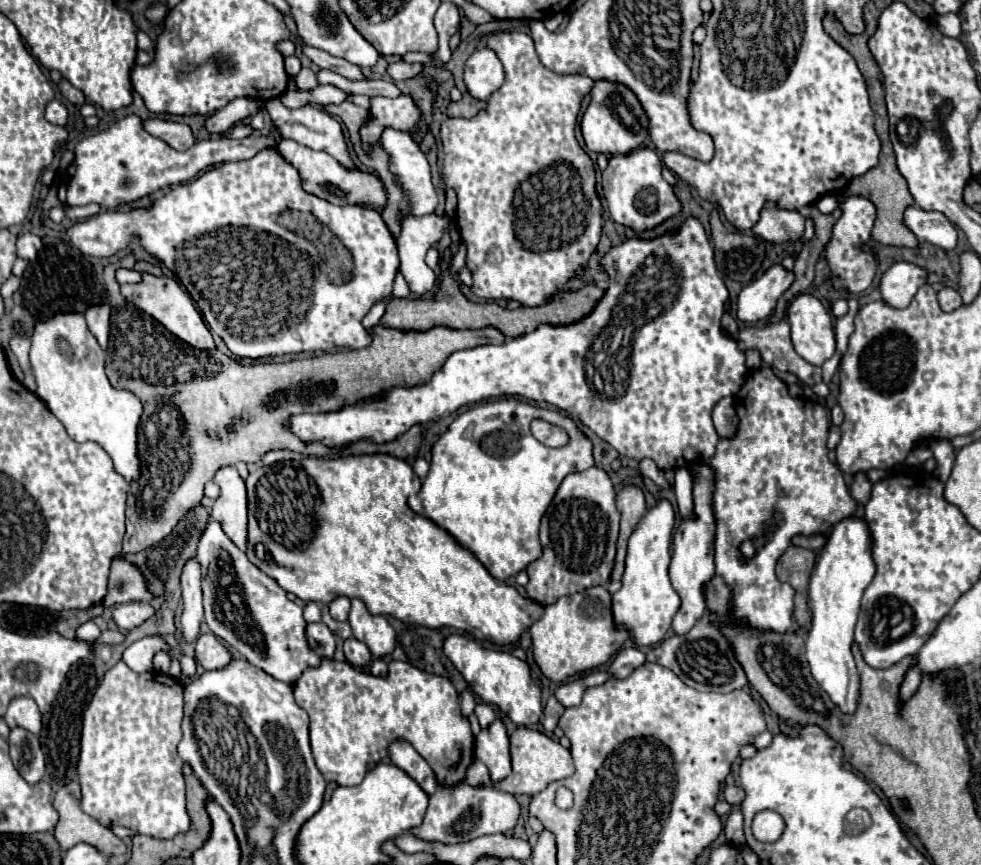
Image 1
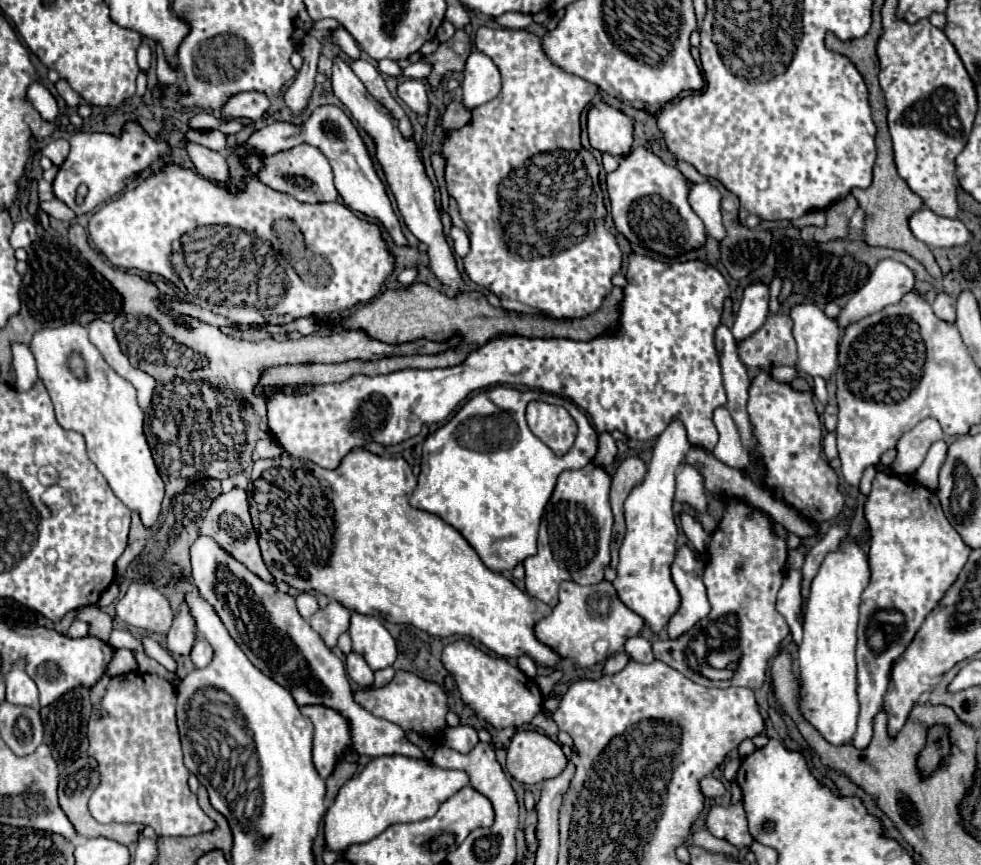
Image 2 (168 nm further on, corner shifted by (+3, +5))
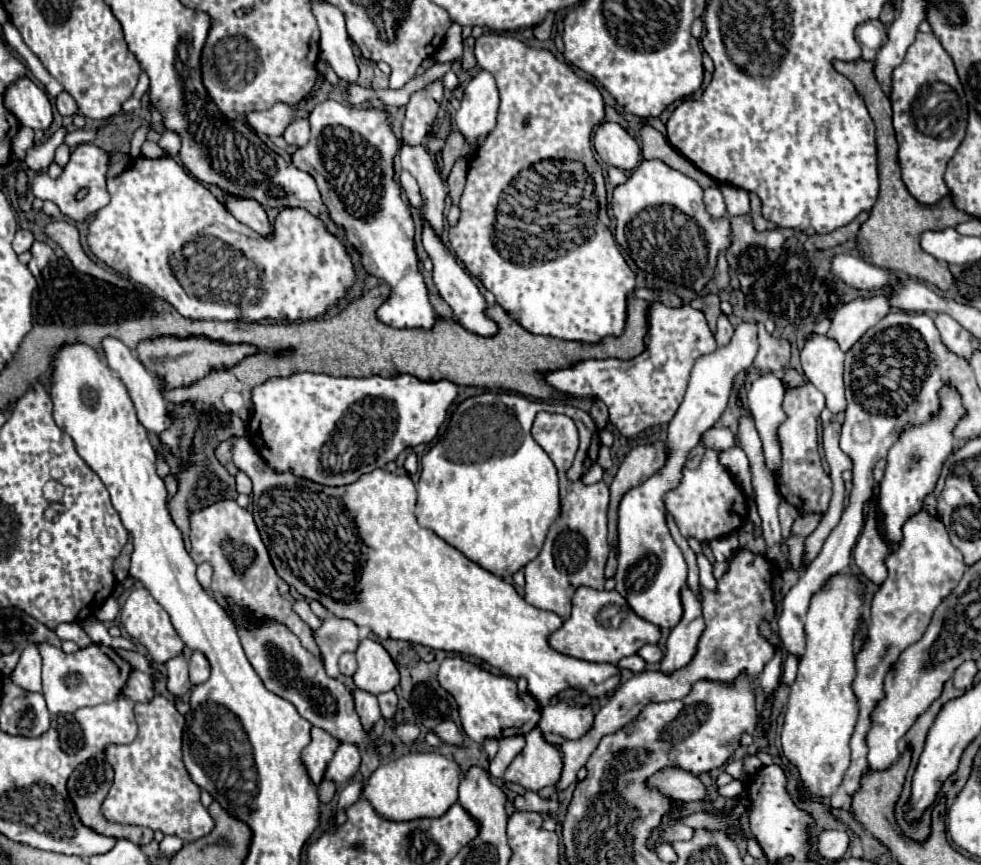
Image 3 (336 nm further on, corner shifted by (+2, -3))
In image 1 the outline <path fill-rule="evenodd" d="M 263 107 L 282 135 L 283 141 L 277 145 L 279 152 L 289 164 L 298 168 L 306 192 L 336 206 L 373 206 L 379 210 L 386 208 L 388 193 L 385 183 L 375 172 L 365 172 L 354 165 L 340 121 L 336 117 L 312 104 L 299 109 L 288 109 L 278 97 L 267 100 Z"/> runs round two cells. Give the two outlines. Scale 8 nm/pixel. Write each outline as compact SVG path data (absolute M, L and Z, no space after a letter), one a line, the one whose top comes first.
M278 97L267 100L263 107L271 116L270 119L273 125L277 128L283 139L293 140L302 144L302 146L308 146L312 150L327 152L327 154L336 158L346 168L351 168L354 165L353 158L348 151L348 144L344 139L344 132L341 129L340 121L333 117L332 114L326 112L324 108L306 104L299 109L288 109L283 106Z
M283 139L277 147L283 158L298 168L302 186L306 192L311 192L336 206L373 206L379 210L386 208L388 193L385 183L375 172L365 172L356 165L346 168L327 152L312 150L290 139Z

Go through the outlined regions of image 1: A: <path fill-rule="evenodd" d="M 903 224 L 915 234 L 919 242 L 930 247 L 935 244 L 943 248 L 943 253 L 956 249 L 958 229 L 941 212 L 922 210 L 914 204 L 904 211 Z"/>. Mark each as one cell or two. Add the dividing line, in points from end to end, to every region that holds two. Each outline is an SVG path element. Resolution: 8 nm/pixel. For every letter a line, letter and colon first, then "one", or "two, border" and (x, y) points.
A: one

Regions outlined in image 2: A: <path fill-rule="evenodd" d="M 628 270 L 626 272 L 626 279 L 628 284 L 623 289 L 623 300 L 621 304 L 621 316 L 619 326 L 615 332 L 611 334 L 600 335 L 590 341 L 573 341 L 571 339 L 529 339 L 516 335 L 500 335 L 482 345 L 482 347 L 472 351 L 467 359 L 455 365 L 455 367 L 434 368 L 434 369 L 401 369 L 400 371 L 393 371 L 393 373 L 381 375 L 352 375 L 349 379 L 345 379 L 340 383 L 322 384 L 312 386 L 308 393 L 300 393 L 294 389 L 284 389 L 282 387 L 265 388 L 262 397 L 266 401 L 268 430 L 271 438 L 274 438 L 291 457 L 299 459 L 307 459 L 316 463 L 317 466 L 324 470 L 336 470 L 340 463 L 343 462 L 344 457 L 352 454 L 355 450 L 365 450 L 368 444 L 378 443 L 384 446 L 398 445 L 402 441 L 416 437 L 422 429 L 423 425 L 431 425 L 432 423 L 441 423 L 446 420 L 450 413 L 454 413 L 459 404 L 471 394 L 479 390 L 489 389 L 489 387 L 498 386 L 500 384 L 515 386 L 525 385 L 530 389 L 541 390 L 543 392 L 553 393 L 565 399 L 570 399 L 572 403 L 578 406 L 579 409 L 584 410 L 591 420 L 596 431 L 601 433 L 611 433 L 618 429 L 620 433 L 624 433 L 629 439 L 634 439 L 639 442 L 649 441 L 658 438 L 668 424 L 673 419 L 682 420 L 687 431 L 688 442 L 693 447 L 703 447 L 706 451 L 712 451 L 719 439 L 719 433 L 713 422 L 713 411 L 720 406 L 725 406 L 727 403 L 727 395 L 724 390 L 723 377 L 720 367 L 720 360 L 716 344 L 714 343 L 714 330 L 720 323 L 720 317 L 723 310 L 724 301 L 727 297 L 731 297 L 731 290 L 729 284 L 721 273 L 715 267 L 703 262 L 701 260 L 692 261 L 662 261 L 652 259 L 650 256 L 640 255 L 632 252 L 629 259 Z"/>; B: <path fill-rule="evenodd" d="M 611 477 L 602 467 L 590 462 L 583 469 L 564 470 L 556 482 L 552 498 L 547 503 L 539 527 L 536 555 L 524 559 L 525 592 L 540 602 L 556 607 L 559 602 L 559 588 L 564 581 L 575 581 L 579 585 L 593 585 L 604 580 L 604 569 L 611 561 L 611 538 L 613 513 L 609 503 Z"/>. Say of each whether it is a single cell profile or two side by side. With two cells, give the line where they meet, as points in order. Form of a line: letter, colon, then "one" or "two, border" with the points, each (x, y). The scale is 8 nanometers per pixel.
A: one
B: one

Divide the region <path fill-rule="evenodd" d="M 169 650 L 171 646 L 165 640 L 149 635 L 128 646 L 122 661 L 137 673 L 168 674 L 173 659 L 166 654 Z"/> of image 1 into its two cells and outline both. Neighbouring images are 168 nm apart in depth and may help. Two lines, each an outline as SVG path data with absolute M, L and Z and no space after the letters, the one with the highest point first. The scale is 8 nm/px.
M149 635L128 646L123 652L122 661L134 672L150 674L154 671L154 655L169 650L171 646L165 640Z
M157 652L153 658L153 672L159 674L168 674L172 664L172 659L173 658L171 658L171 656L165 652Z

